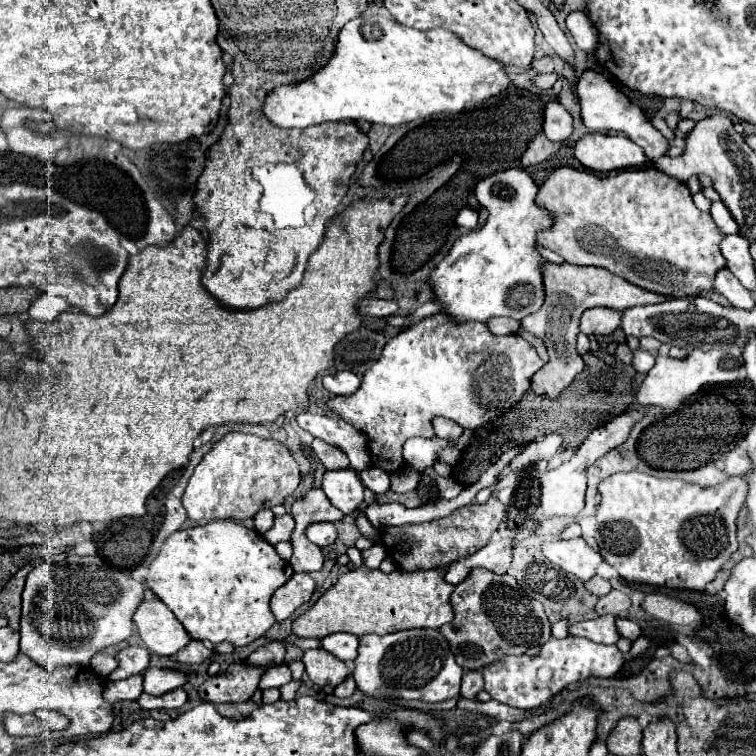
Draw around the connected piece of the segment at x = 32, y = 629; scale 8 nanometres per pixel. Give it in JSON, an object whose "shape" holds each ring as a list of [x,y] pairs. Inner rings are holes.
{"shape":[[[69,555],[59,563],[41,563],[27,575],[23,591],[23,613],[21,613],[21,651],[27,653],[35,663],[45,669],[57,665],[89,665],[91,657],[105,647],[125,641],[133,633],[133,613],[143,601],[147,591],[145,581],[133,577],[131,571],[121,571],[109,565],[101,557],[79,557]]]}

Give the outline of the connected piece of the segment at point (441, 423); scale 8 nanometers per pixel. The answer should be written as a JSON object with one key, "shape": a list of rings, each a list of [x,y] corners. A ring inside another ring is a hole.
{"shape":[[[433,417],[433,429],[435,429],[435,435],[441,437],[441,439],[457,439],[461,433],[463,433],[463,427],[451,419],[445,419],[445,417]]]}

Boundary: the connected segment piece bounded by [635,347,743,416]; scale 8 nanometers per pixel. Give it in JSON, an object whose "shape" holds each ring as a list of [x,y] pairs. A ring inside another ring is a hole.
{"shape":[[[693,349],[687,359],[677,361],[667,355],[657,355],[655,367],[647,373],[641,389],[637,391],[637,401],[635,405],[657,405],[663,407],[663,416],[673,413],[679,409],[683,399],[691,397],[693,393],[699,391],[699,387],[707,383],[731,383],[737,381],[743,373],[743,357],[741,349],[713,349],[709,353],[703,353],[699,349]]]}

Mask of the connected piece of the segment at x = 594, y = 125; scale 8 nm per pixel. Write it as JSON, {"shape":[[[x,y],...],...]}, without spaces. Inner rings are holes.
{"shape":[[[583,71],[579,85],[577,85],[577,93],[579,93],[579,103],[581,103],[581,119],[585,123],[587,129],[591,131],[623,131],[627,137],[631,137],[647,155],[649,161],[665,157],[667,149],[671,147],[669,141],[643,117],[641,109],[631,103],[609,79],[605,79],[601,73],[595,71]]]}

